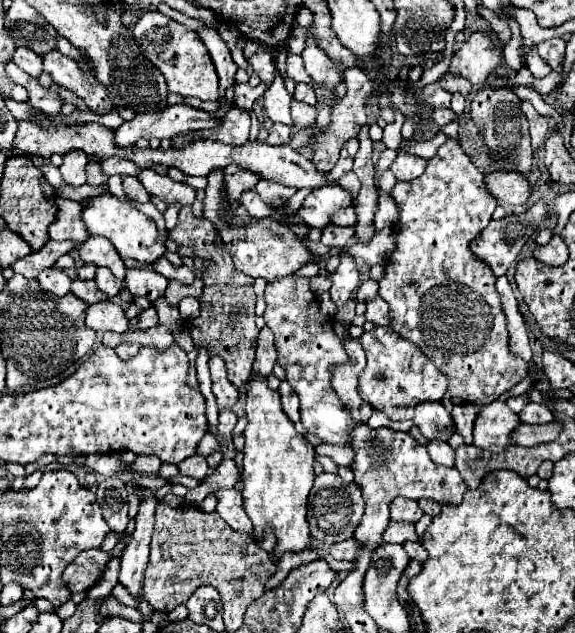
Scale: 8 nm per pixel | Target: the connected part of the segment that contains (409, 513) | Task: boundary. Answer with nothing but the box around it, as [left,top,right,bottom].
[390,497,422,523]

